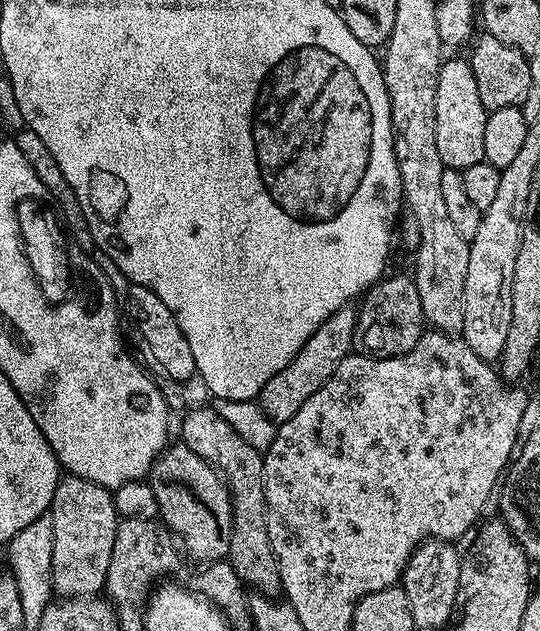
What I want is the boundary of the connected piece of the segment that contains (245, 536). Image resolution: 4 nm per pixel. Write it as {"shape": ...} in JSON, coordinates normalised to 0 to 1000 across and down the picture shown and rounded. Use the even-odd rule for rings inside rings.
{"shape":[[[396,645],[354,648],[341,658],[335,699],[406,745],[428,781],[428,859],[419,887],[426,889],[431,905],[439,905],[452,929],[465,932],[467,927],[474,941],[496,949],[515,948],[520,940],[517,900],[494,846],[487,718],[454,702],[454,696],[446,696],[417,664],[409,664]]]}

